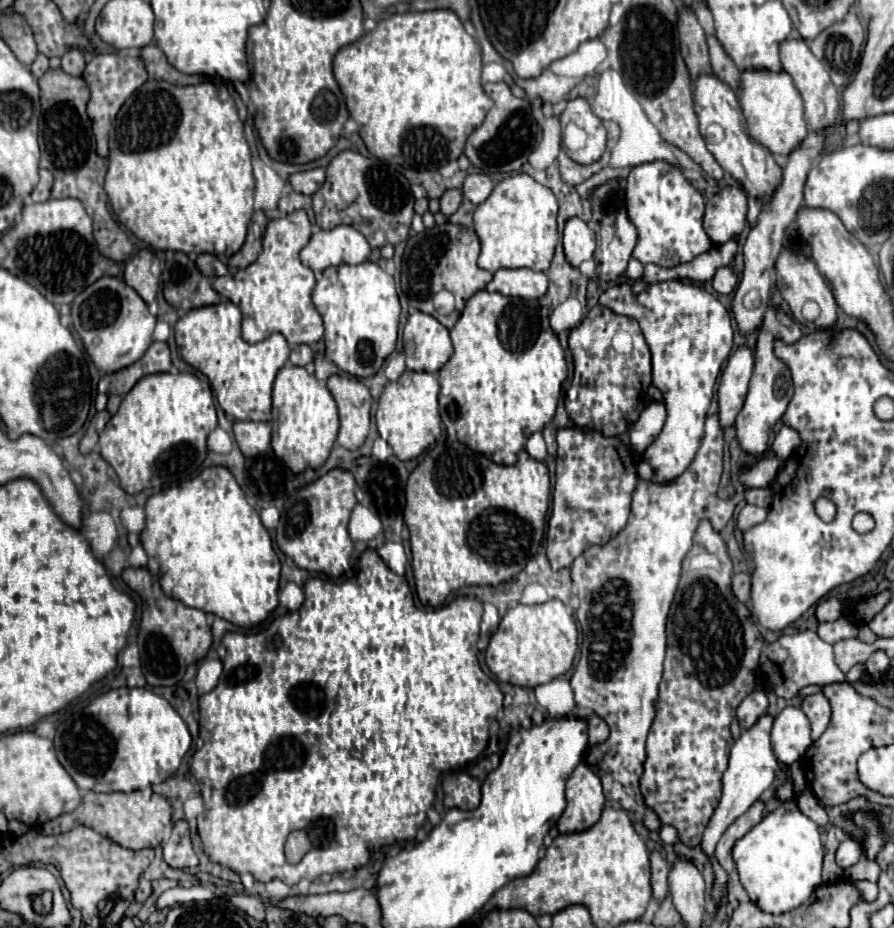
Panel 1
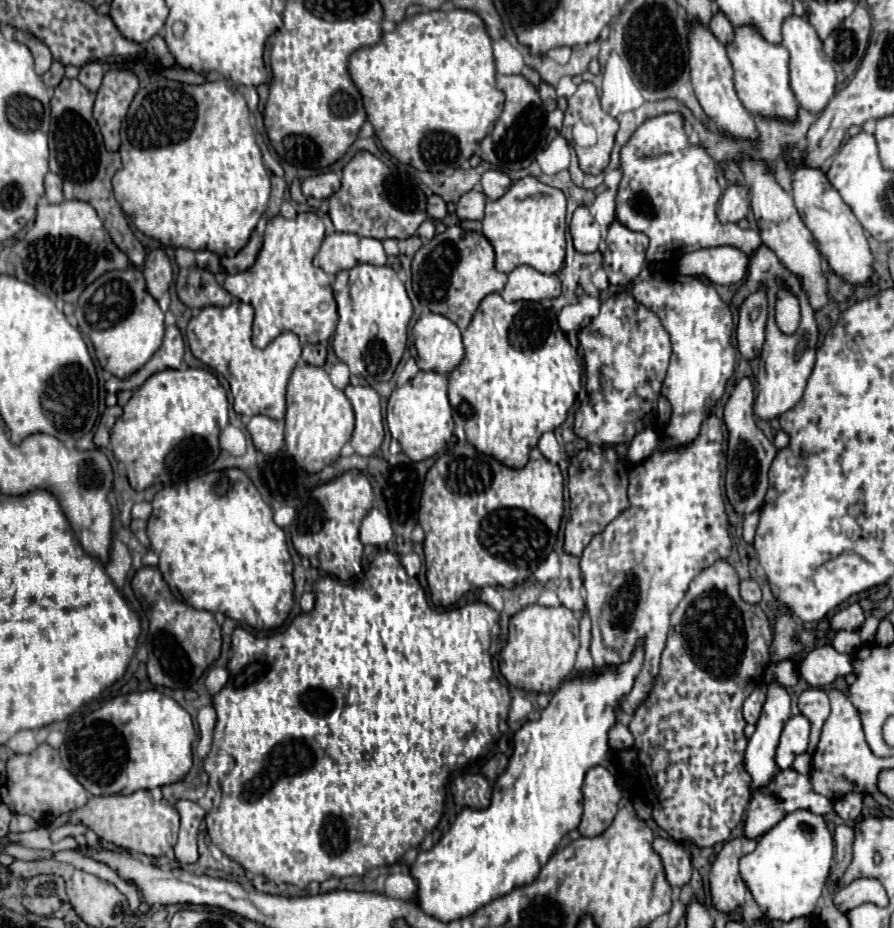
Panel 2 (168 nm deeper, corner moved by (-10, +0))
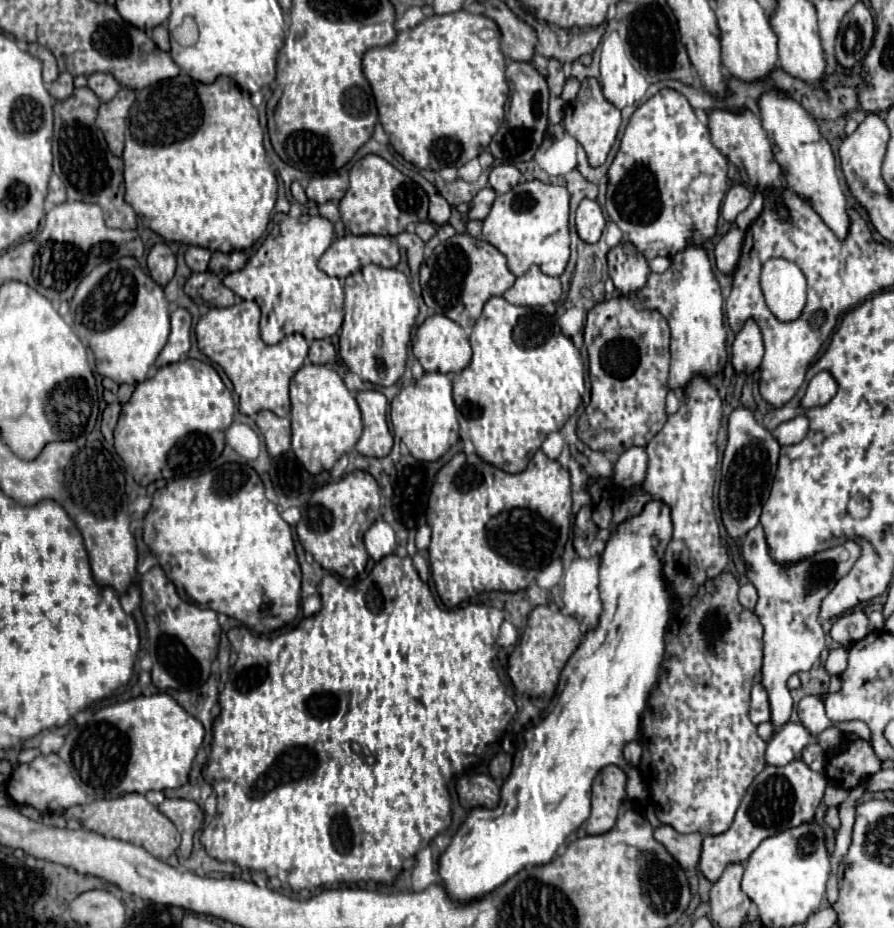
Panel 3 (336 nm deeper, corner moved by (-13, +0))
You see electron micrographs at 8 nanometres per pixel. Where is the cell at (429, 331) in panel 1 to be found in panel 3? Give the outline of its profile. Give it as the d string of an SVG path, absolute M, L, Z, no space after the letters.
M443 314L429 316L417 328L417 332L415 332L415 336L412 339L411 350L415 354L415 358L421 362L421 366L423 366L425 372L441 372L441 374L461 372L471 362L469 336L465 334L465 330L457 322L449 320Z

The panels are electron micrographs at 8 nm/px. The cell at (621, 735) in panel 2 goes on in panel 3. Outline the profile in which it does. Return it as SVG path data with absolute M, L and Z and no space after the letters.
M629 742L623 750L623 756L629 766L637 766L641 760L641 744L639 742Z

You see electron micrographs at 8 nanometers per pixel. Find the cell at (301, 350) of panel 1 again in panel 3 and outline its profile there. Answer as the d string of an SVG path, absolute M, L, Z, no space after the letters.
M315 340L309 346L309 360L317 362L317 364L327 364L333 362L337 356L331 340Z

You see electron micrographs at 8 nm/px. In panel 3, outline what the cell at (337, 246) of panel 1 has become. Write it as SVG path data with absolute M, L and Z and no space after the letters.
M347 234L329 246L329 250L319 260L319 268L329 276L345 280L349 274L361 270L367 264L395 268L399 258L399 244L387 236Z

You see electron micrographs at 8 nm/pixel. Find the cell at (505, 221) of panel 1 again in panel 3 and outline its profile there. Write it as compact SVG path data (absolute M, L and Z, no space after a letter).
M531 180L531 182L517 184L505 194L499 194L495 198L495 204L489 216L483 220L483 238L507 258L507 268L515 276L523 276L533 264L537 264L541 272L547 276L561 276L569 262L569 192L567 188Z

